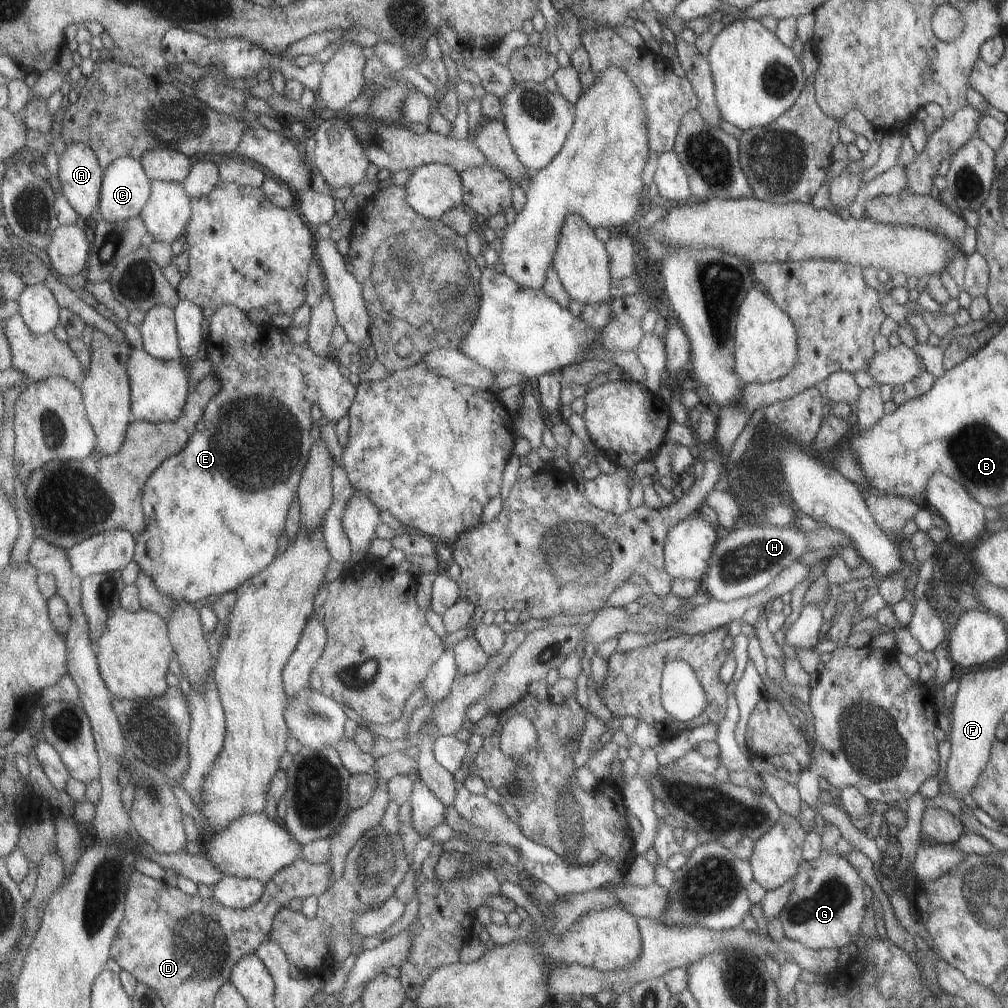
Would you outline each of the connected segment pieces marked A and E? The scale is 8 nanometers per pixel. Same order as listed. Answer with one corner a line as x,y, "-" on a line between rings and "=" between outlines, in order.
76,143
67,146
59,158
62,194
77,215
95,218
106,174
98,155
89,146
=
232,305
217,309
211,317
210,335
206,339
207,357
214,365
213,370
222,381
222,390
206,407
202,421
198,423
194,436
187,447
175,457
169,458
159,466
158,470
146,483
142,497
143,509
146,515
147,529
136,538
136,552
134,561
140,570
143,570
155,582
157,589
175,599
184,599
193,604
200,605
209,595
225,595
237,591
241,586
250,581
258,573
267,569
277,557
277,544
281,534
285,532
285,522
289,516
289,508
298,498
298,489
302,482
302,475
306,470
311,450
315,444
312,430
315,422
311,420
311,406
317,405
325,416
327,422
338,422
348,415
355,401
358,386
340,372
340,365
328,357
315,355
307,342
295,345
284,333
284,330
270,325
256,325
249,320
246,312

